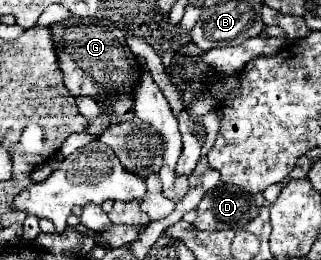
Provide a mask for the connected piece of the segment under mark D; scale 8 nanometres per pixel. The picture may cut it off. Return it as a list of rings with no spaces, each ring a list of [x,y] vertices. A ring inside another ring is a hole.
[[[218,183],[214,189],[208,191],[208,195],[198,205],[196,221],[192,223],[198,231],[222,231],[222,229],[242,229],[246,223],[250,223],[258,215],[256,201],[250,193],[244,193],[238,185],[230,183]]]

